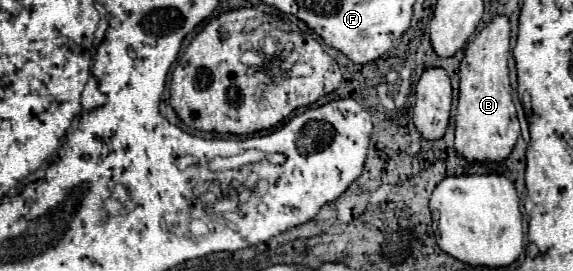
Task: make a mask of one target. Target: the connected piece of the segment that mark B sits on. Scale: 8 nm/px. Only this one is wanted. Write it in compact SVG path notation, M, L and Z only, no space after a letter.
M496 16L466 48L460 62L460 100L455 111L454 148L468 162L502 162L520 136L508 78L510 20Z

